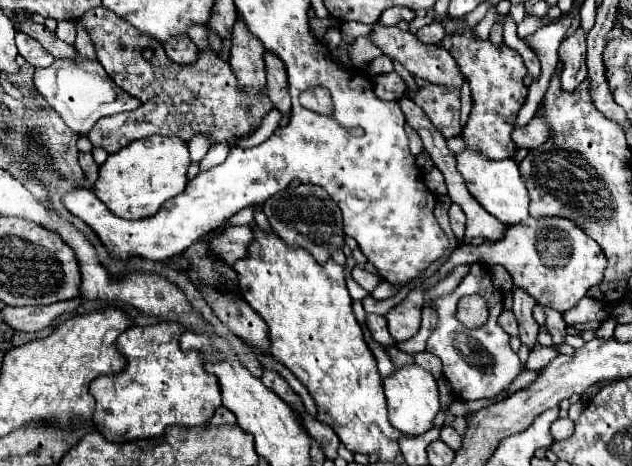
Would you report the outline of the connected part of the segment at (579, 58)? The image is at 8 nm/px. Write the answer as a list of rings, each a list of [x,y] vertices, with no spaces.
[[[579,26],[573,36],[565,38],[565,40],[561,42],[561,48],[559,48],[559,60],[561,60],[561,64],[563,64],[561,86],[563,86],[567,92],[575,90],[575,86],[579,86],[579,84],[583,82],[583,78],[587,76],[585,38],[587,38],[587,32]]]

